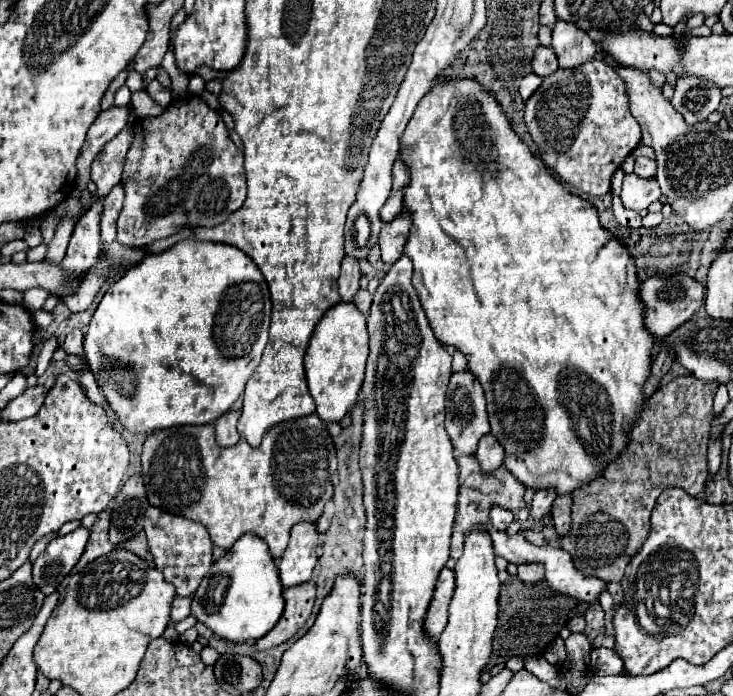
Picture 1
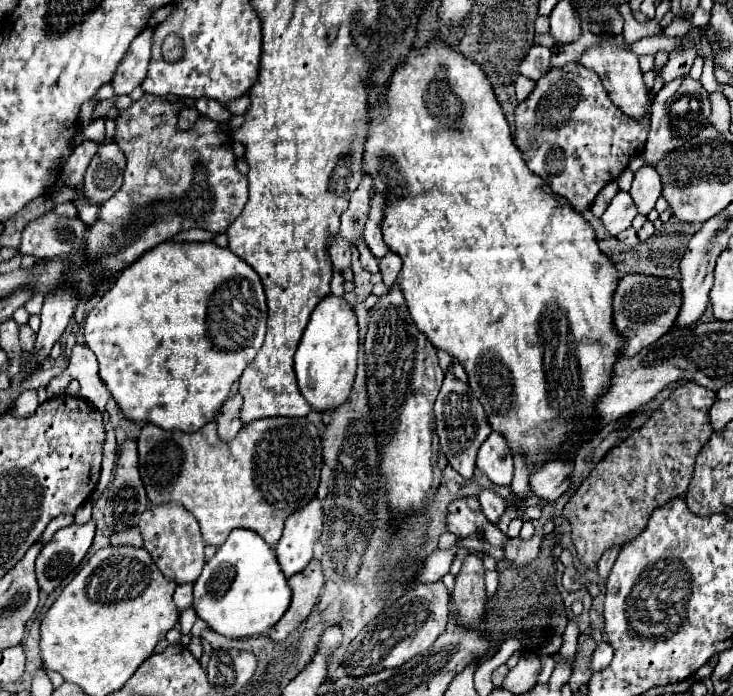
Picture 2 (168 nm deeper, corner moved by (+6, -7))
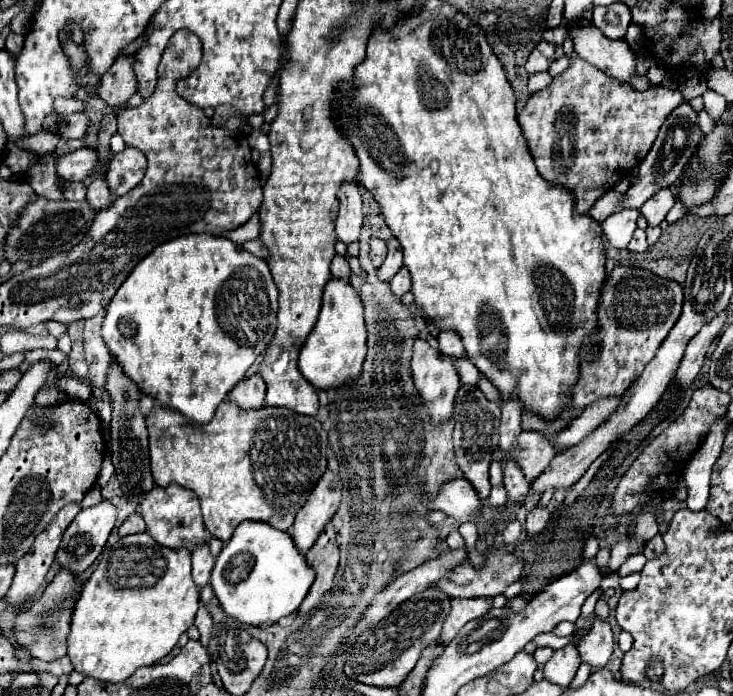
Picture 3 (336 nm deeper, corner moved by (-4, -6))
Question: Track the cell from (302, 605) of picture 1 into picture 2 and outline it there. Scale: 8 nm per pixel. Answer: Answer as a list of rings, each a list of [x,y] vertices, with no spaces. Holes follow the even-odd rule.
[[[312,559],[312,563],[304,571],[300,571],[300,575],[288,579],[288,585],[292,589],[292,601],[288,611],[284,613],[284,619],[280,619],[280,623],[276,623],[276,627],[268,633],[268,639],[272,641],[284,641],[316,605],[320,587],[324,585],[320,563]]]

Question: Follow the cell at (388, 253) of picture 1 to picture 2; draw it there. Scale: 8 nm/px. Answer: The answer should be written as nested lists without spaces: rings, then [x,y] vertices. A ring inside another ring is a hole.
[[[388,251],[388,253],[380,259],[380,273],[382,273],[382,277],[384,277],[384,285],[386,285],[386,287],[390,287],[390,285],[396,281],[400,267],[402,267],[402,259],[400,259],[400,255],[394,253],[394,251]]]

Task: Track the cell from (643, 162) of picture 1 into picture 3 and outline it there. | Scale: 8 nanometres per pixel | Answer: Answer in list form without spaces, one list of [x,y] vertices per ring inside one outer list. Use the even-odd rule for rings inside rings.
[[[668,188],[668,190],[660,190],[654,198],[650,198],[650,202],[646,202],[640,212],[648,220],[648,226],[658,226],[664,222],[672,206],[674,206],[674,194],[670,194],[670,188]]]

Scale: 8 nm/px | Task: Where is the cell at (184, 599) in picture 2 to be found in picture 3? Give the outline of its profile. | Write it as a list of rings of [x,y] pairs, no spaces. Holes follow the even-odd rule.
[[[202,540],[192,552],[192,576],[194,576],[194,582],[198,584],[198,588],[208,584],[212,568],[214,568],[214,556],[210,554],[208,540]]]

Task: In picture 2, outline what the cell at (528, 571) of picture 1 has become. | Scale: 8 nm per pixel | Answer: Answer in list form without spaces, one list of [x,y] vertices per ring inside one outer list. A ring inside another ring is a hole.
[[[534,533],[534,537],[530,541],[520,541],[518,537],[512,539],[512,547],[506,547],[504,549],[504,555],[506,559],[516,565],[516,567],[524,567],[528,563],[532,563],[536,557],[538,557],[538,551],[540,551],[540,541],[542,541],[542,535],[540,533]]]

